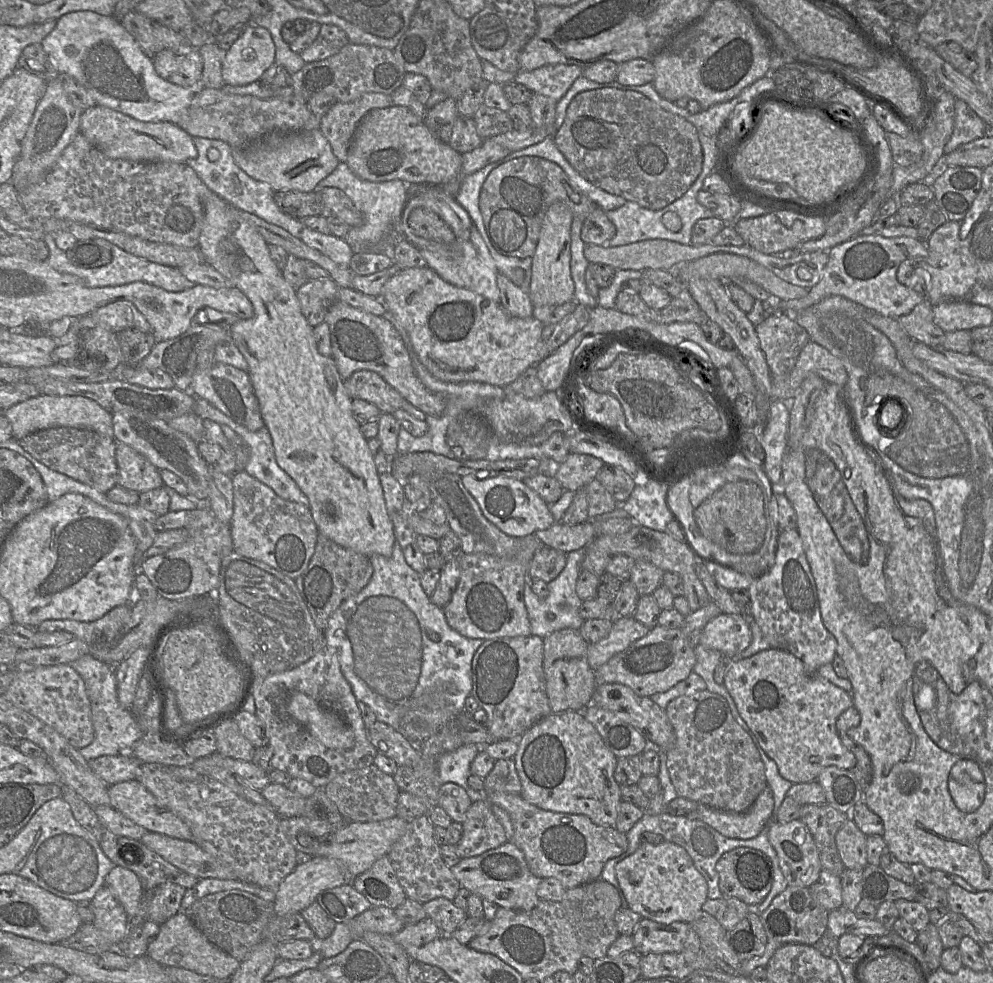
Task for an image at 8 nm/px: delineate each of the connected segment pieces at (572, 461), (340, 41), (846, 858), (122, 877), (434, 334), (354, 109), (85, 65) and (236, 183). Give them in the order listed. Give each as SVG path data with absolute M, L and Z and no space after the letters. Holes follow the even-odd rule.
M570 453L566 461L560 464L554 478L565 491L576 493L596 479L604 465L602 460L591 455Z
M323 24L315 41L300 56L305 63L324 60L337 54L348 43L347 35L341 28Z
M852 819L836 833L836 846L846 869L864 869L867 865L866 838Z
M114 866L105 879L106 886L120 902L129 919L139 911L143 888L139 877L131 870Z
M428 266L399 270L384 284L380 300L406 330L420 362L444 382L480 382L507 388L528 368L550 355L542 339L544 325L539 320L533 316L514 317L499 303L446 282Z
M365 93L350 102L335 102L320 120L320 131L340 162L346 162L348 149L361 119L373 109L392 106L391 95Z
M76 11L65 14L59 18L55 28L42 40L41 45L44 51L53 60L54 65L60 75L68 75L72 77L79 85L84 87L87 93L99 106L105 106L107 108L113 109L115 111L121 112L128 115L136 120L143 122L161 122L167 121L173 124L177 123L180 119L181 112L188 108L195 93L199 91L200 87L182 87L173 83L170 83L160 76L157 75L153 66L153 59L149 58L142 51L138 42L134 37L122 26L121 22L114 16L103 16L92 11Z
M193 137L193 142L197 148L198 156L188 159L186 163L191 166L201 181L212 192L236 208L254 214L266 222L277 225L291 235L300 238L301 230L304 227L302 220L282 212L274 201L275 190L268 183L250 177L236 165L233 158L233 148L228 143L218 139L201 137ZM210 148L216 148L220 151L221 156L215 162L211 162L208 159L207 152Z

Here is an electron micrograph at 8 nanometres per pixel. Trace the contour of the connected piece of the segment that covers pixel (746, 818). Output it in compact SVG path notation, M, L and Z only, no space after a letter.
M769 786L760 793L746 812L735 813L699 805L701 820L727 838L751 839L769 823L774 810L774 795Z

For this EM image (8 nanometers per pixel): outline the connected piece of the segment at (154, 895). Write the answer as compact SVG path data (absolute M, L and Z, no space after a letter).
M167 882L156 887L149 897L147 921L163 924L180 911L186 888Z

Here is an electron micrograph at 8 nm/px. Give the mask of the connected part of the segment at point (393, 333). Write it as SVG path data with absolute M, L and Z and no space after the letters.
M337 300L328 308L324 322L330 330L331 357L343 381L360 370L374 371L406 401L426 415L440 416L444 412L445 397L431 392L421 383L415 374L409 351L400 333L388 320Z

